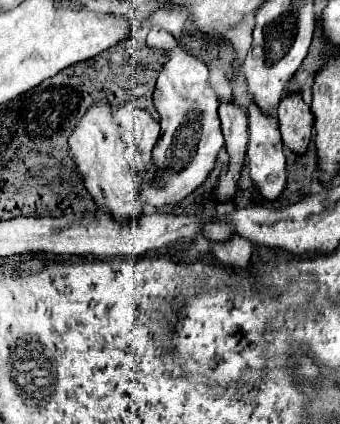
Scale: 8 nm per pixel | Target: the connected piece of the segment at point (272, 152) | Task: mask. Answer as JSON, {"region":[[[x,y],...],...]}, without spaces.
{"region":[[[249,105],[249,171],[251,171],[251,181],[255,183],[255,189],[265,201],[277,201],[287,185],[287,173],[285,173],[285,155],[283,155],[283,143],[281,135],[277,129],[277,119],[267,119],[265,115],[259,115],[255,107]]]}

